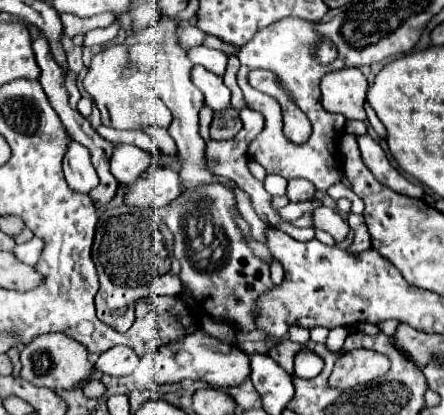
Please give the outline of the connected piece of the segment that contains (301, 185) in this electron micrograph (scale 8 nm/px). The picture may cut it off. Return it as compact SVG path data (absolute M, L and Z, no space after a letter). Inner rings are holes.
M294 178L288 182L286 196L290 198L290 202L304 202L304 200L312 200L314 192L316 190L314 190L312 182L306 182L304 178Z

